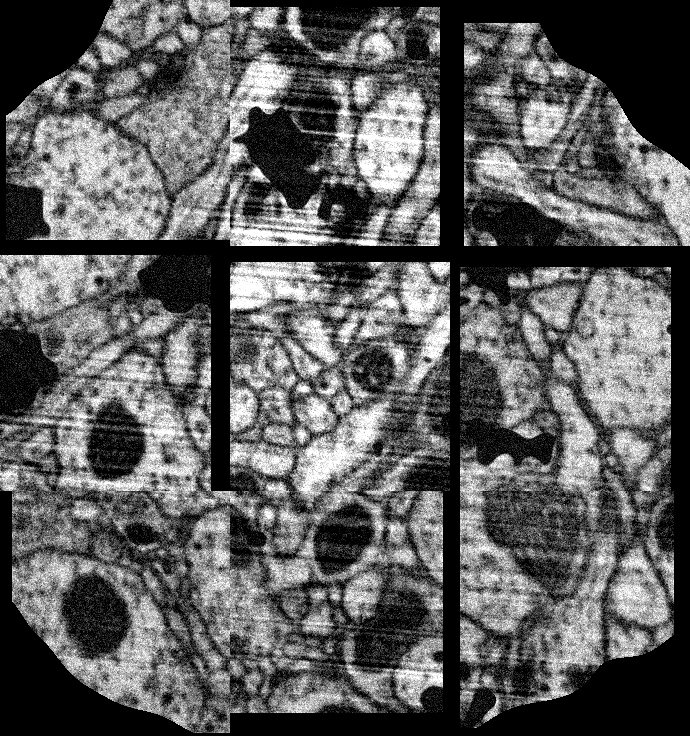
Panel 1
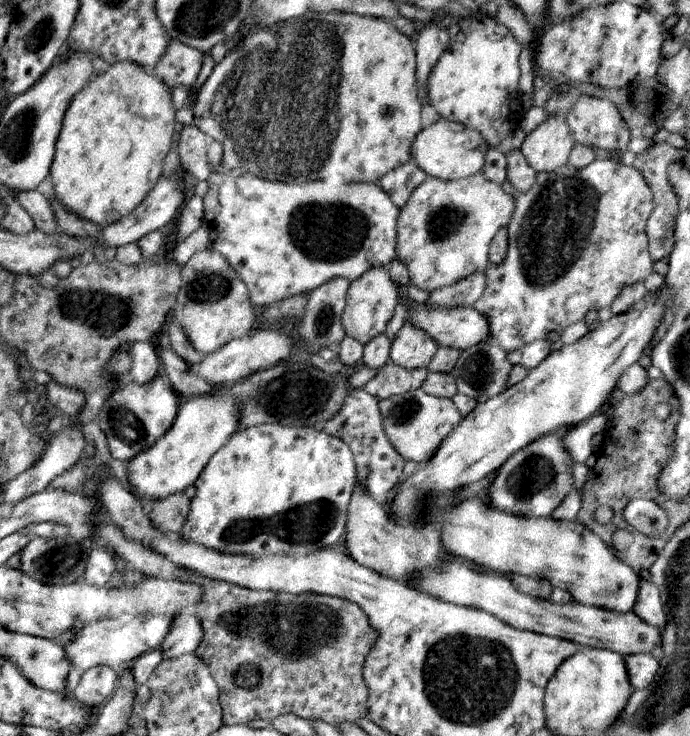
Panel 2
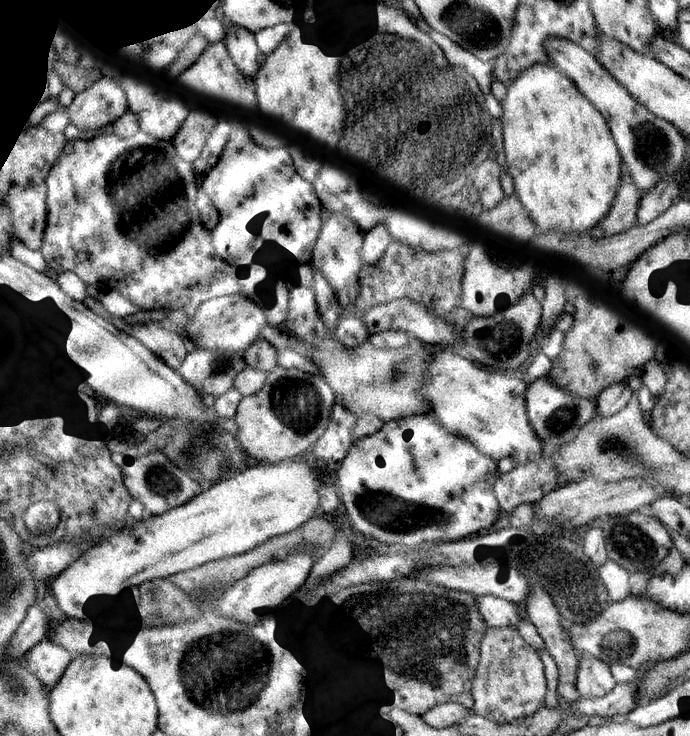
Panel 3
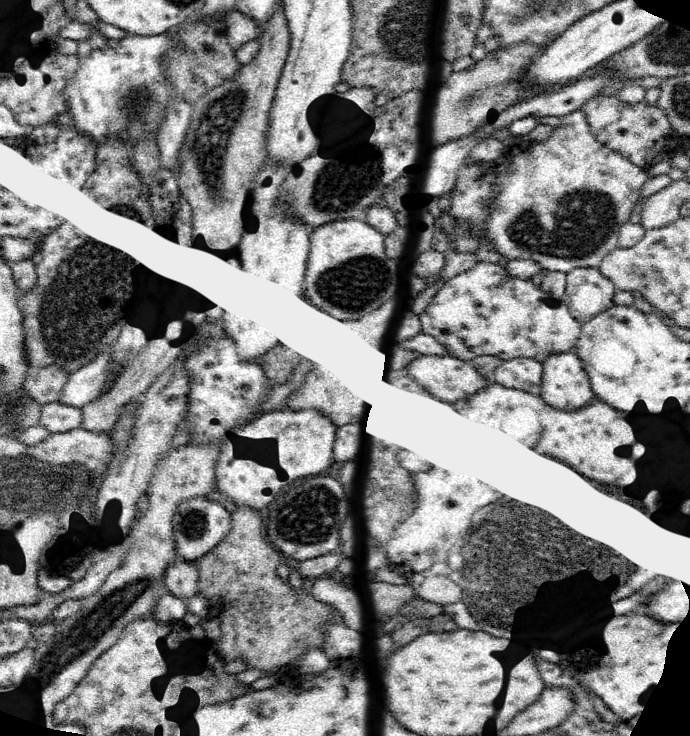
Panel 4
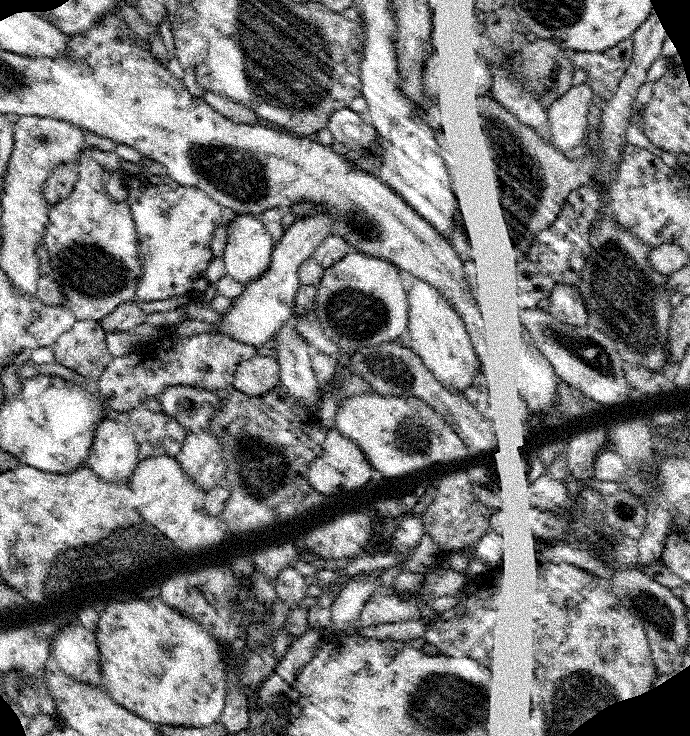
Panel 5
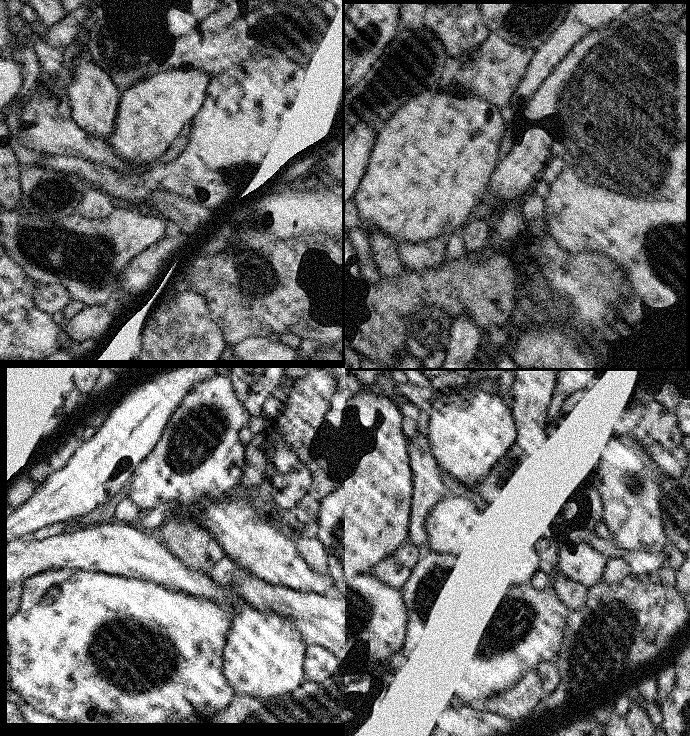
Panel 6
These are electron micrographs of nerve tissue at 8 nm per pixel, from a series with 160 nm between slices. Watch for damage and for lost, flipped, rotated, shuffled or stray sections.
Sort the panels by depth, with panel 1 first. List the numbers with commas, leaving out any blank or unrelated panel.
1, 6, 2, 3, 4, 5

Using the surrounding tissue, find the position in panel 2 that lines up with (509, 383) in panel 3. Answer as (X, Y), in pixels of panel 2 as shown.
(191, 403)

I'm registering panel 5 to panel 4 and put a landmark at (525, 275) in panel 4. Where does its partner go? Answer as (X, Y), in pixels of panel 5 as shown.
(136, 320)

